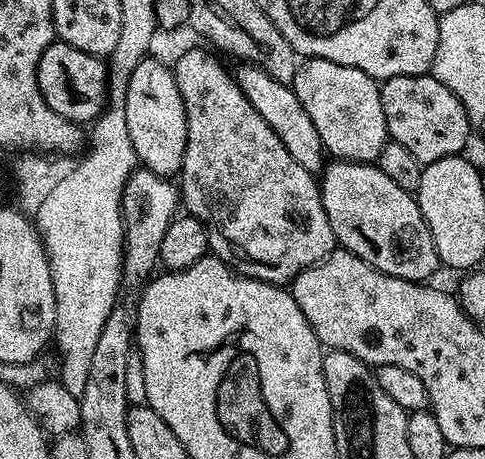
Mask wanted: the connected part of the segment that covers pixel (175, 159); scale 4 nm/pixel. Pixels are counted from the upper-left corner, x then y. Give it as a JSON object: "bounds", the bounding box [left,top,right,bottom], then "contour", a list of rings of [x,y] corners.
{"bounds":[126,55,186,179],"contour":[[[152,55],[145,57],[142,63],[138,63],[138,67],[134,67],[134,75],[130,75],[130,87],[126,91],[126,127],[130,131],[130,143],[134,143],[137,162],[159,177],[172,179],[179,174],[182,159],[186,155],[186,107],[182,103],[182,95],[178,91],[172,69],[154,58]]]}

